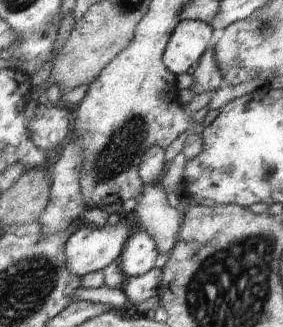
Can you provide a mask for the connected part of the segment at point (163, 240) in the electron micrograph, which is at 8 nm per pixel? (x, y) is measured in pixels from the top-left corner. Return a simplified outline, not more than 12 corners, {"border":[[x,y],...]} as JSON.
{"border":[[160,180],[145,183],[133,212],[169,254],[184,214],[169,204]]}

